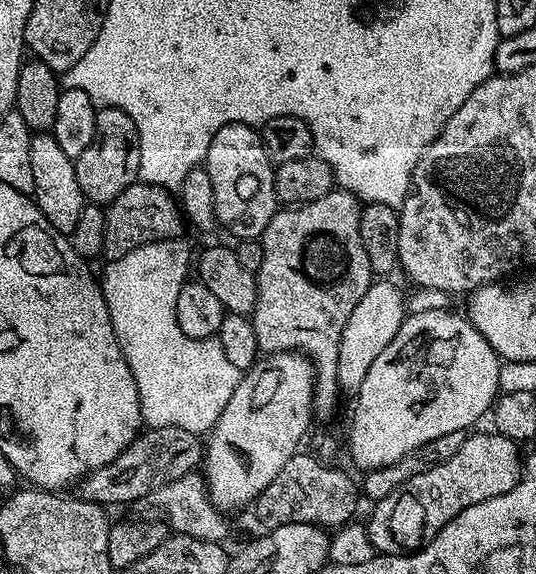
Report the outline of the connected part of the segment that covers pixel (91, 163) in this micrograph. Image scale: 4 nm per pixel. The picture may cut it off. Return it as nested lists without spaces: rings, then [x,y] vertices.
[[[103,106],[96,116],[96,136],[84,152],[74,159],[76,180],[80,183],[80,192],[90,204],[109,204],[124,192],[133,182],[139,181],[140,140],[136,124],[120,108]]]

